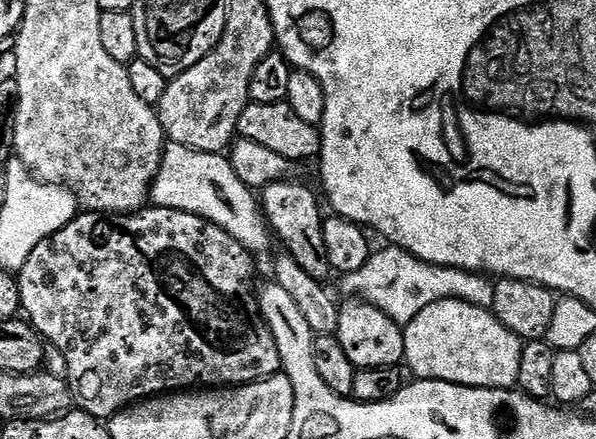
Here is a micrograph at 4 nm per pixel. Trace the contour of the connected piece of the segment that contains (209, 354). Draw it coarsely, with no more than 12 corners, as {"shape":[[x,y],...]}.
{"shape":[[78,213],[21,311],[74,404],[281,371],[254,252],[195,213]]}

